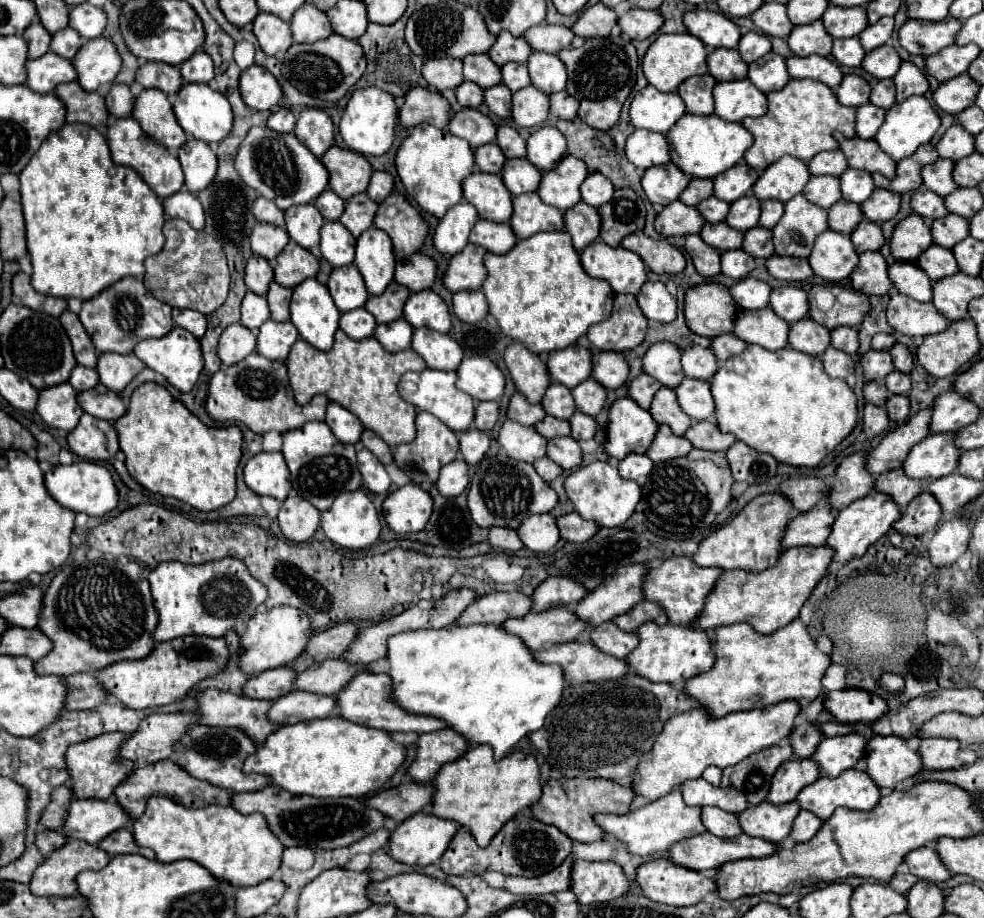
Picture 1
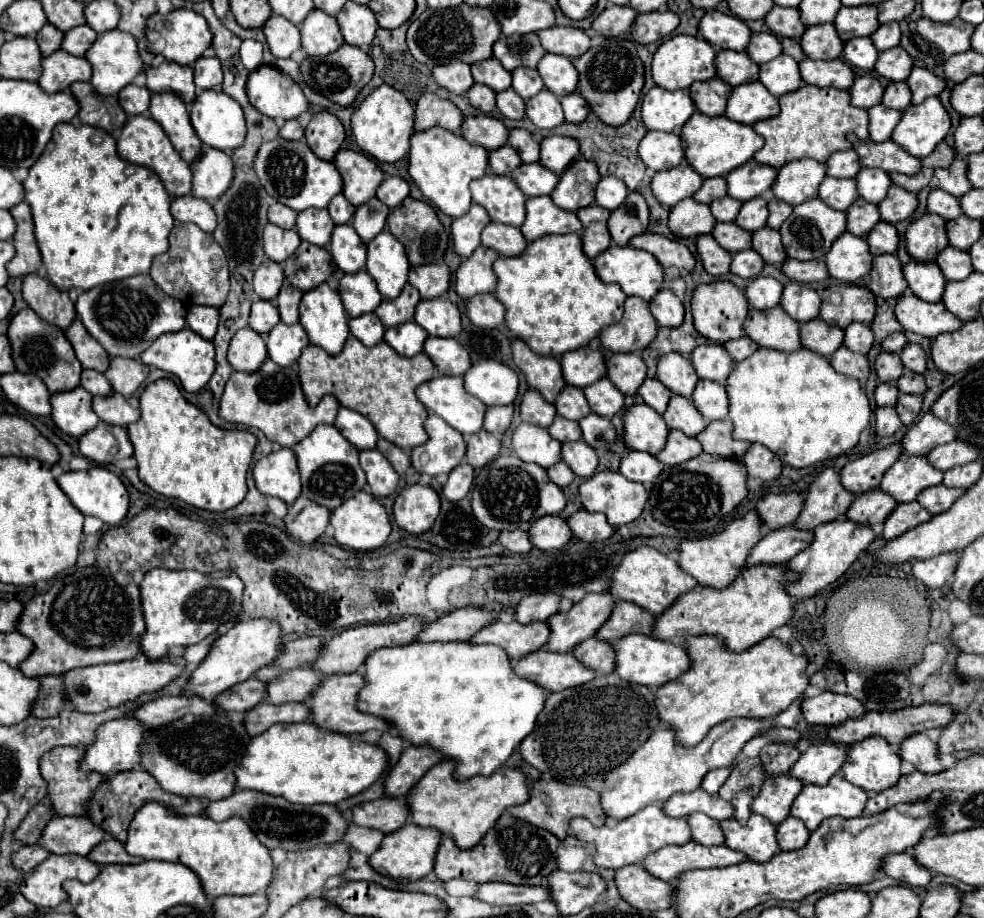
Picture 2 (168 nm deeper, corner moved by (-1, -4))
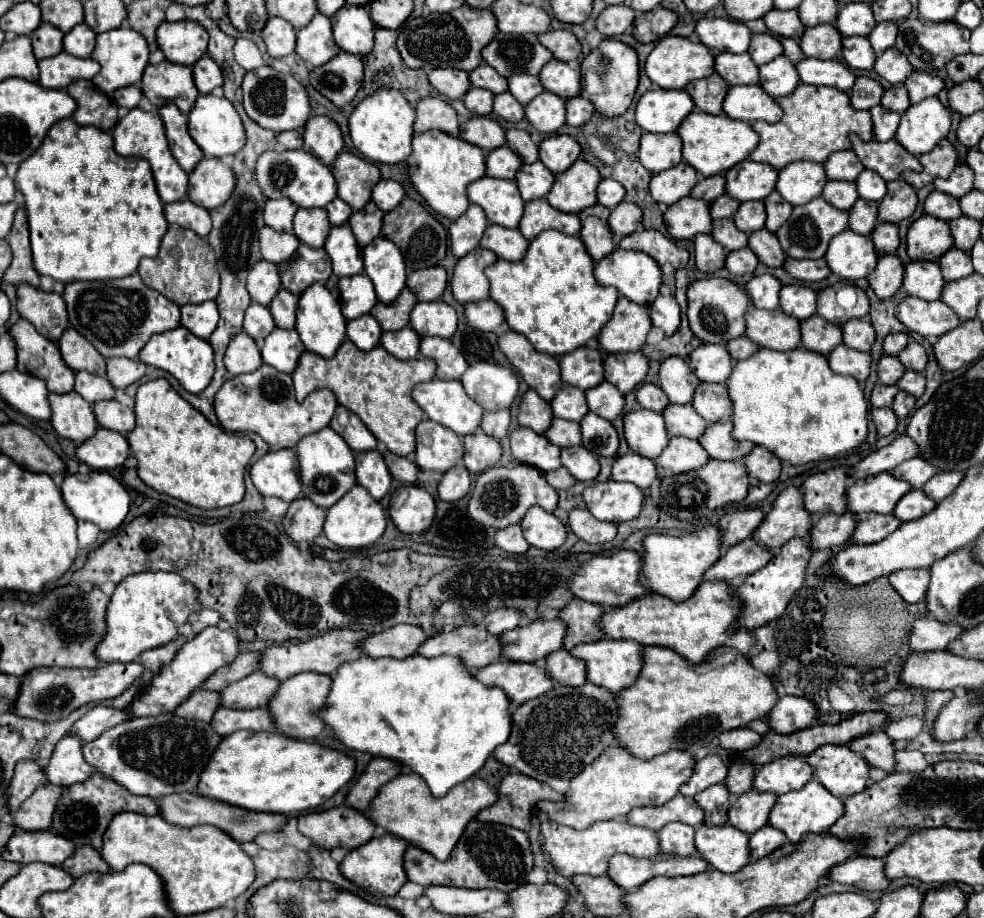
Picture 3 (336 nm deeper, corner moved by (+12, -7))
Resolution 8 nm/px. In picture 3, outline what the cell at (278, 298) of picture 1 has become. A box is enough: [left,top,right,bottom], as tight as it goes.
[269,289,299,329]

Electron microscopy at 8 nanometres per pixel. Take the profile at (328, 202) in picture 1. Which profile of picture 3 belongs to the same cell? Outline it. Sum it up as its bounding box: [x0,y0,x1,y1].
[327,199,353,225]

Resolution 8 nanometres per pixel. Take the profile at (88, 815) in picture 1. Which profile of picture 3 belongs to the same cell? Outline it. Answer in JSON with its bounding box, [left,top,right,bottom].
[3,829,73,865]

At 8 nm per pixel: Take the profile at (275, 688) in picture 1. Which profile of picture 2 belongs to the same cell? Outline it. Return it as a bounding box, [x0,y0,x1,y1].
[214,678,266,714]

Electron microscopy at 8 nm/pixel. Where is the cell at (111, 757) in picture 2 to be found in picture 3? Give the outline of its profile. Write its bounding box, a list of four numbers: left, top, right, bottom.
[43,737,95,787]

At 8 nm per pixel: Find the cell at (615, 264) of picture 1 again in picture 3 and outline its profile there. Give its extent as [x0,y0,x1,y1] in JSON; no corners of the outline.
[595,249,661,305]

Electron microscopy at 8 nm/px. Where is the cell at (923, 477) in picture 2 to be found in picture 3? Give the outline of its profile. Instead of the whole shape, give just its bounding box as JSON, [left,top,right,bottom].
[847,473,911,515]

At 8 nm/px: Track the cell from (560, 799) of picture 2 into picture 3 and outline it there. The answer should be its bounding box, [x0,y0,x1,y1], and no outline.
[477,773,563,831]

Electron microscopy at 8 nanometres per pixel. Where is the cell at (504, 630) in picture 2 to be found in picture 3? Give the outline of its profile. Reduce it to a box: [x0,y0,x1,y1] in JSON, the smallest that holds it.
[417,625,501,673]

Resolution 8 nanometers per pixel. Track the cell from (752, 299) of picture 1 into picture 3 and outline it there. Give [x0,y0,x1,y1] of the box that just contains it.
[745,275,783,309]

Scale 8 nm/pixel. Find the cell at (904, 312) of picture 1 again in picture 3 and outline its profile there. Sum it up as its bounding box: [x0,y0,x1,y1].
[897,297,961,337]

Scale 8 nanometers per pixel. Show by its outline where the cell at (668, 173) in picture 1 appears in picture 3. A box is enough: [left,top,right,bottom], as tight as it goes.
[649,161,699,205]

